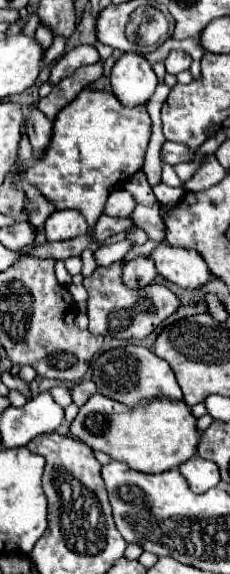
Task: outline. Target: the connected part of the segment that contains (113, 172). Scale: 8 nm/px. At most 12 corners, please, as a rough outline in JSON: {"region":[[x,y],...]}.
{"region":[[83,90],[25,178],[93,230],[145,162],[151,118]]}

